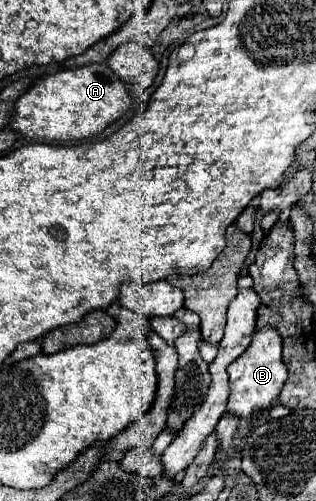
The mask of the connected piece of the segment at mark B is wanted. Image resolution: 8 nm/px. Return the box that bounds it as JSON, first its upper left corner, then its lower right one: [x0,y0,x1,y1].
[228,328,288,418]

